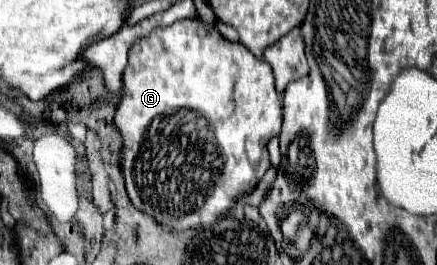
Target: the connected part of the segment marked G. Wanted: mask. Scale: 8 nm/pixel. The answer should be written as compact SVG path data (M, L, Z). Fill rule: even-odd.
M181 19L169 27L157 27L149 37L137 41L131 47L131 65L123 75L123 93L115 111L113 127L121 133L121 171L125 177L125 187L131 203L149 213L159 225L171 231L187 231L193 227L211 227L217 219L221 219L229 209L233 209L235 199L239 195L247 195L255 189L259 179L271 167L267 143L281 129L281 97L275 91L275 75L265 61L255 59L241 43L227 41L217 29L207 27L195 19Z

